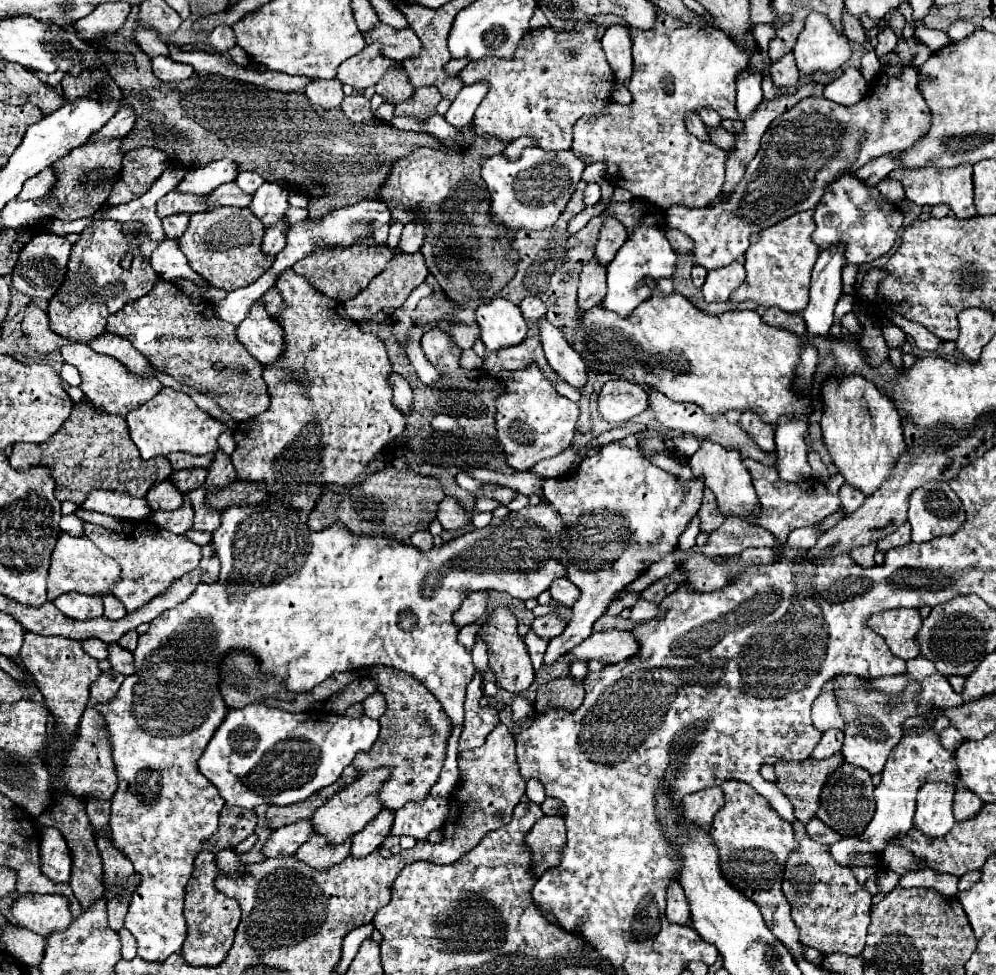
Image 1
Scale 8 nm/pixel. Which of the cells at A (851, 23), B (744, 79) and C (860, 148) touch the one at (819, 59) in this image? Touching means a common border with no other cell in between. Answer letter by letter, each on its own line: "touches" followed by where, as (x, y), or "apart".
A: touches (848, 38)
B: apart
C: apart

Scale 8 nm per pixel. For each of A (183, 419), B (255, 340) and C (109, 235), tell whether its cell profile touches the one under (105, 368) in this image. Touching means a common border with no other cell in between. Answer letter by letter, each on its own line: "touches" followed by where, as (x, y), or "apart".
A: touches (144, 401)
B: apart
C: touches (78, 342)

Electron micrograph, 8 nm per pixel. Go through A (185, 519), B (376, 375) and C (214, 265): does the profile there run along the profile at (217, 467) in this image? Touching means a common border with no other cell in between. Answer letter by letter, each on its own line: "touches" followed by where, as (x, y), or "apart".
A: apart
B: touches (233, 466)
C: apart

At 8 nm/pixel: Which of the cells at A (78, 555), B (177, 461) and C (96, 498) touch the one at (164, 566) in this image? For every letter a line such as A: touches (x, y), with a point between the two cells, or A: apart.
A: touches (108, 556)
B: apart
C: touches (135, 519)

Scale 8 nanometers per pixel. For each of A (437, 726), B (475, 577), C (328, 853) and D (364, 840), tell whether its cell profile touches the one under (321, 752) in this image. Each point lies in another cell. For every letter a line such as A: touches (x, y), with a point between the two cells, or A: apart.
A: touches (371, 746)
B: touches (202, 754)
C: apart
D: apart

